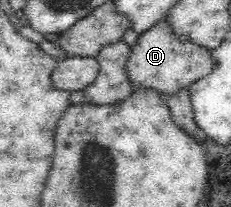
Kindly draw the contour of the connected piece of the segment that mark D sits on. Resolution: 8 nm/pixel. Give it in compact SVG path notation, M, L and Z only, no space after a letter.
M162 19L142 33L137 43L131 46L125 68L135 89L152 87L165 98L183 86L191 86L196 79L209 74L213 67L213 55L210 50L192 42L186 36L178 35L177 31L174 31L173 22Z

